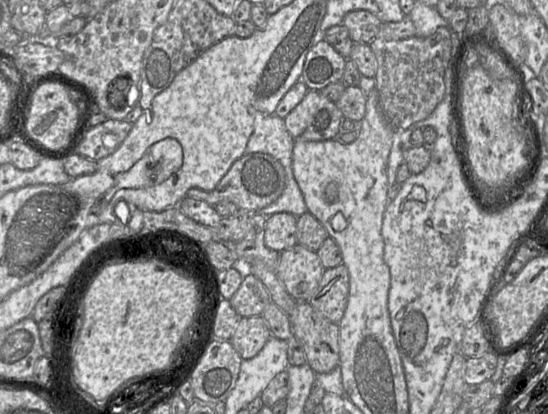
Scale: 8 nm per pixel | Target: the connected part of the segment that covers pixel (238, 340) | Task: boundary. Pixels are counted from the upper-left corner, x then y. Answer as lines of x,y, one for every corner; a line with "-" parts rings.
262,316
241,317
230,340
243,360
255,357
271,337
270,330

